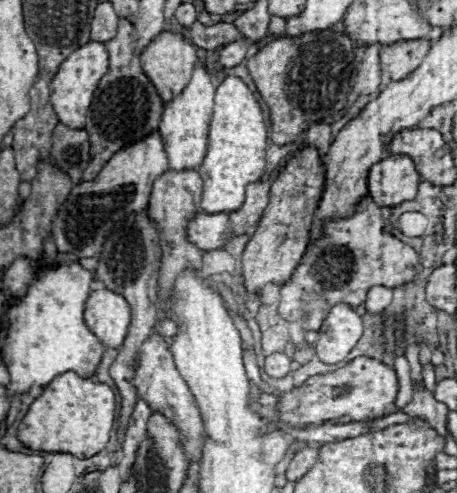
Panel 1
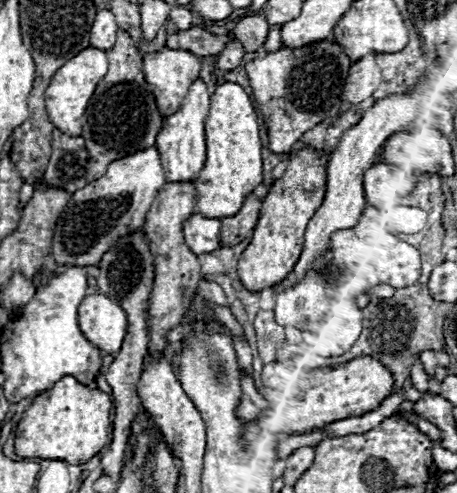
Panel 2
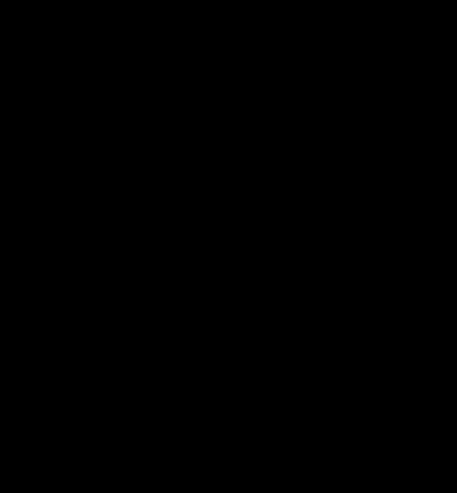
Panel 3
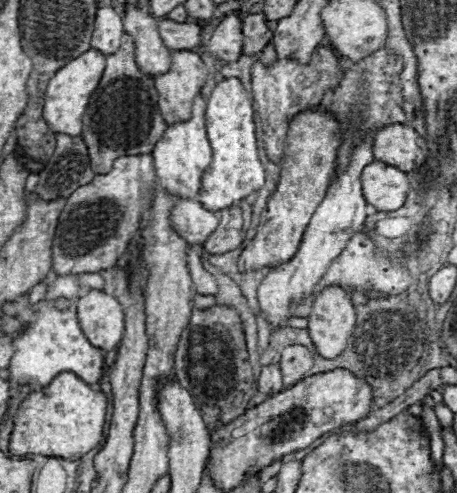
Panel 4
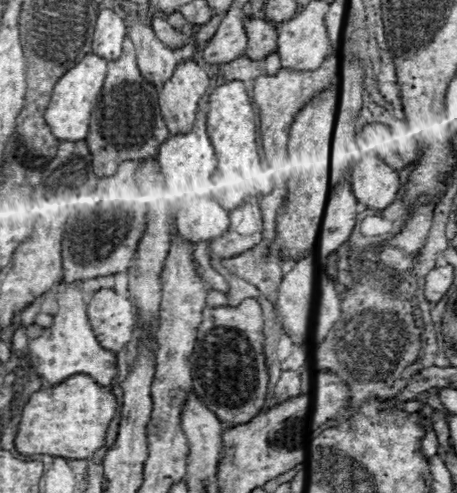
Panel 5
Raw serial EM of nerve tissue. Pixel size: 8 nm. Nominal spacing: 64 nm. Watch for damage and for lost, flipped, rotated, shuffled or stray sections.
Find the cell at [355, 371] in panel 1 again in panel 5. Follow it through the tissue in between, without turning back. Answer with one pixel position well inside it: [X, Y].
[269, 447]

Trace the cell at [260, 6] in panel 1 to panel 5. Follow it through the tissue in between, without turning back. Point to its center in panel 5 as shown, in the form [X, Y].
[262, 38]

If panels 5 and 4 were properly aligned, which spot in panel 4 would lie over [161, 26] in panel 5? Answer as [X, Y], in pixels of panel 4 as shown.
[161, 24]

